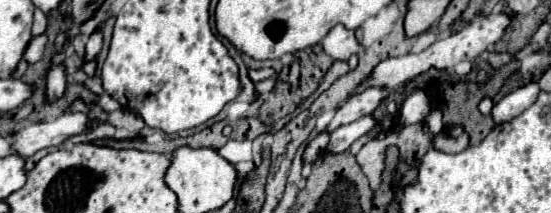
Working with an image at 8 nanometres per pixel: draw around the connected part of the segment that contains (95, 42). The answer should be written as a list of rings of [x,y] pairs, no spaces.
[[[97,28],[97,30],[89,36],[89,40],[87,40],[87,44],[85,44],[85,56],[83,56],[83,62],[95,60],[95,58],[99,56],[101,48],[103,48],[103,30]]]

